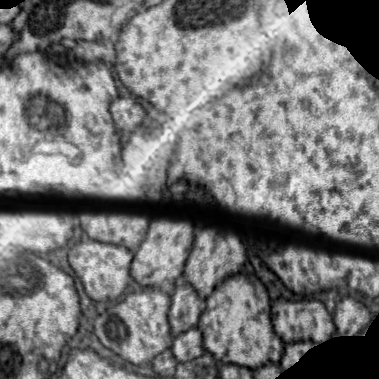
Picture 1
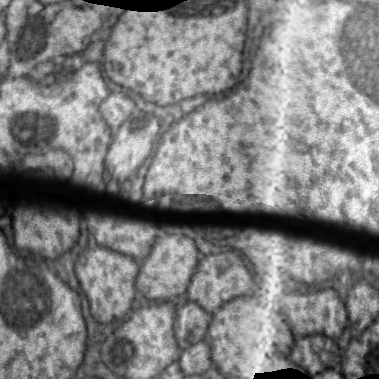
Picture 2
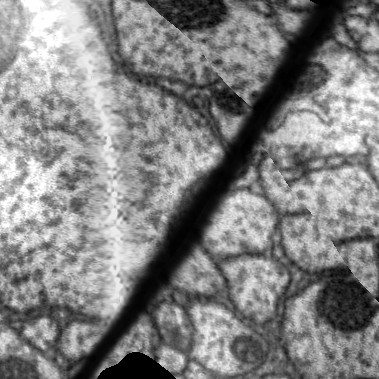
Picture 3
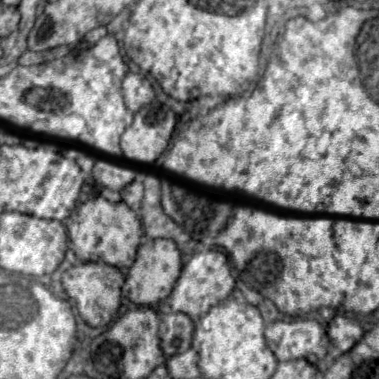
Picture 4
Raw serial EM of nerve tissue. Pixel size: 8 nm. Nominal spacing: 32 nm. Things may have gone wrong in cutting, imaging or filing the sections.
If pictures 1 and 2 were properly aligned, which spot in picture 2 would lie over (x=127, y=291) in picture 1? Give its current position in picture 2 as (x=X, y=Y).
(x=134, y=305)

